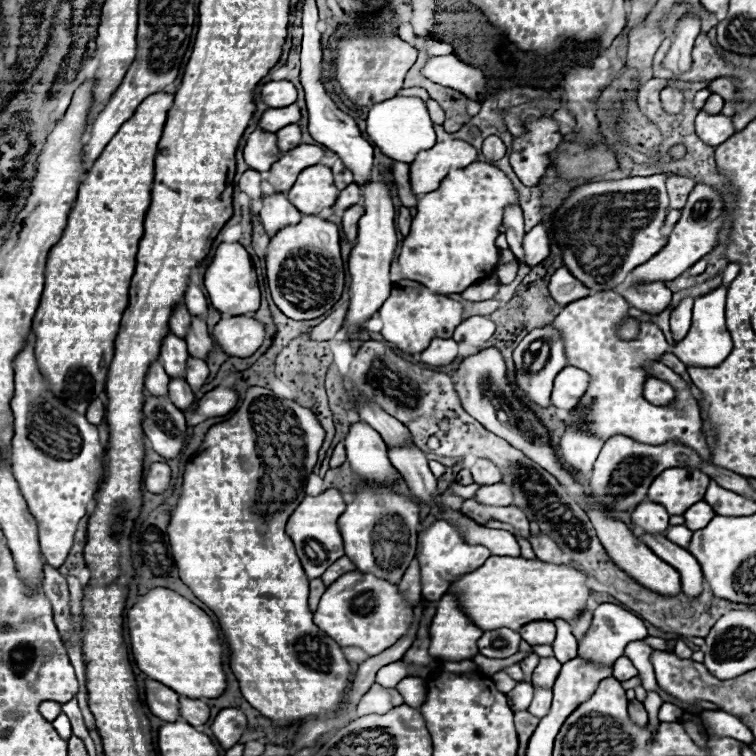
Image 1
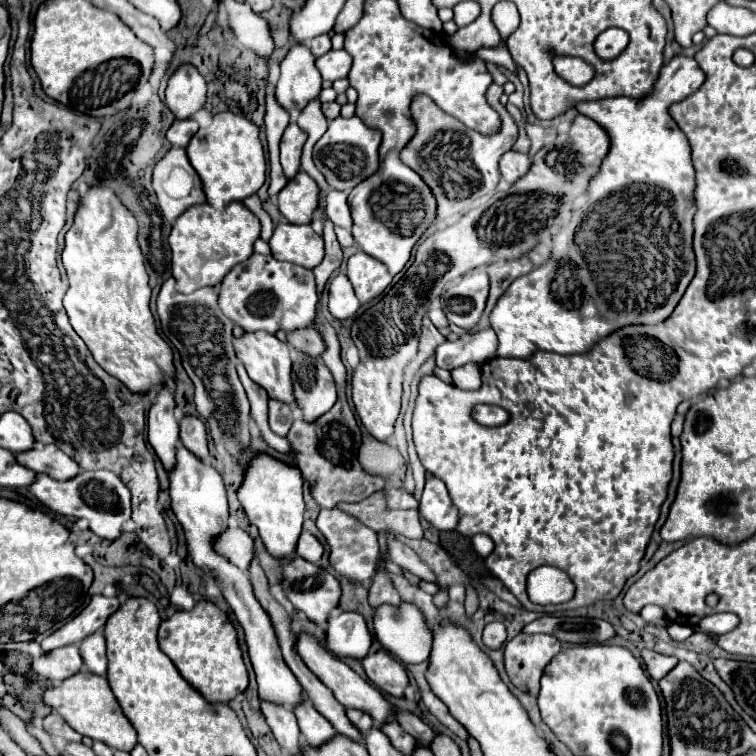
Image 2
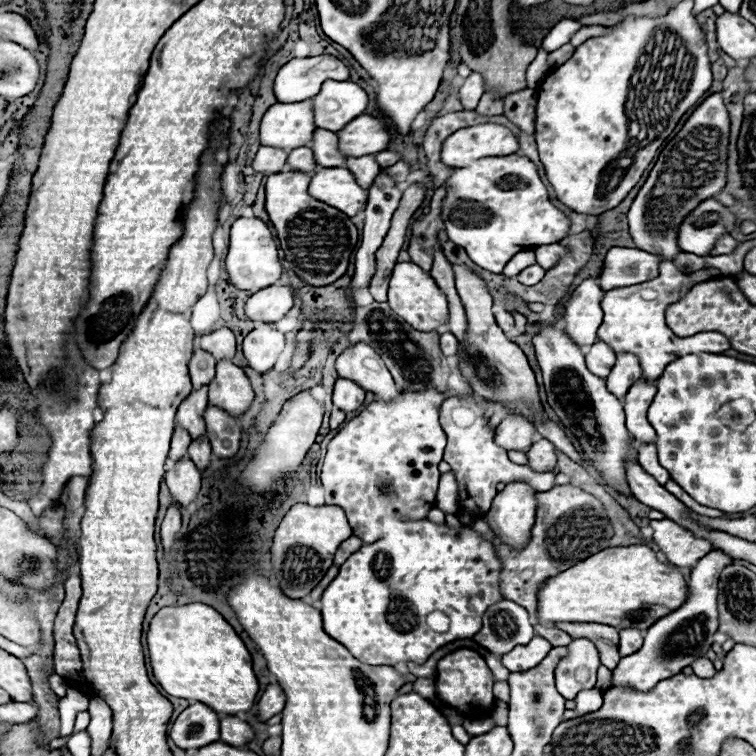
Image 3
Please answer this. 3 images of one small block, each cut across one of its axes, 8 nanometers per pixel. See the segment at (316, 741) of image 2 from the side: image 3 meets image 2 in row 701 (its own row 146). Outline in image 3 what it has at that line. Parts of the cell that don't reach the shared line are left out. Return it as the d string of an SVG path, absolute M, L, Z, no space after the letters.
M300 146L296 150L292 150L288 154L288 160L286 160L286 168L288 170L296 170L296 172L312 172L316 168L316 162L312 158L312 150L308 146Z

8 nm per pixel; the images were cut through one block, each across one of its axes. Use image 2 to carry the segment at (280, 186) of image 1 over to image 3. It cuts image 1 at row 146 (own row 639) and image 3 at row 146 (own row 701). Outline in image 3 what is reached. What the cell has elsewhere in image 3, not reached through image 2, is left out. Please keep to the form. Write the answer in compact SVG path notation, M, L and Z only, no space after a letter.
M366 114L354 118L336 134L338 134L340 152L346 158L382 152L392 138L384 118L366 116Z

